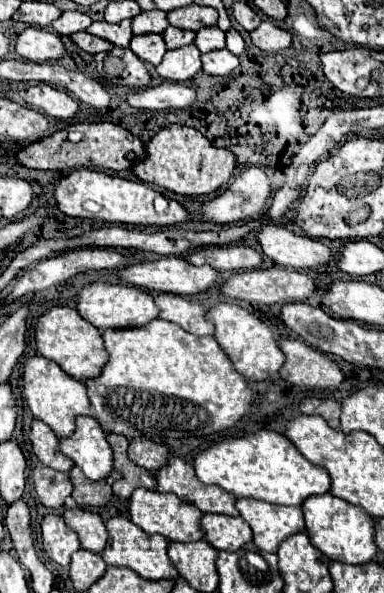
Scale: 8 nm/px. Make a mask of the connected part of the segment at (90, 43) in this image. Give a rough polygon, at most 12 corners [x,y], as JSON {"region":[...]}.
{"region":[[86,32],[70,34],[70,40],[88,54],[114,48],[108,40]]}

